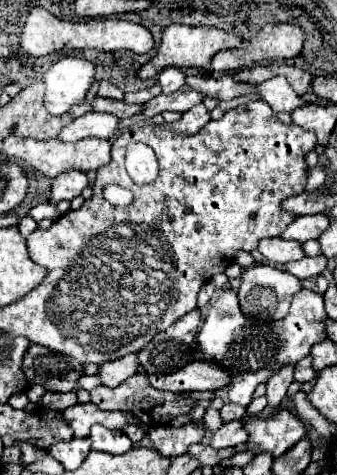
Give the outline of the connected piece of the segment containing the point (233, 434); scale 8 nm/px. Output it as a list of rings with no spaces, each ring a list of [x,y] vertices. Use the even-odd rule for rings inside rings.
[[[227,422],[217,432],[213,432],[211,448],[215,448],[215,450],[233,448],[245,440],[247,440],[247,430],[243,430],[243,424],[241,422]]]

